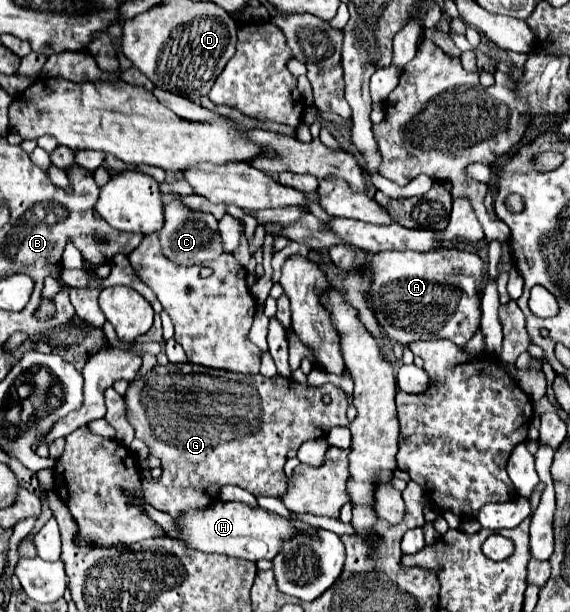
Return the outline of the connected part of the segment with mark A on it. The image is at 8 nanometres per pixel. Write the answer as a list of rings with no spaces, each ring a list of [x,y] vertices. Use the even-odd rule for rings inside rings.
[[[443,244],[435,252],[379,252],[371,262],[371,304],[385,334],[407,346],[415,340],[449,338],[465,346],[479,328],[481,310],[477,284],[483,262],[453,244]]]

